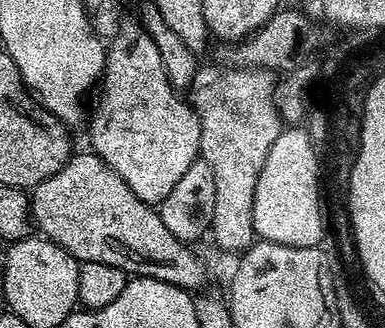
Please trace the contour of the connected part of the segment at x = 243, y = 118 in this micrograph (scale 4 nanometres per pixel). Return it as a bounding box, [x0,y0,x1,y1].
[193,68,281,254]

